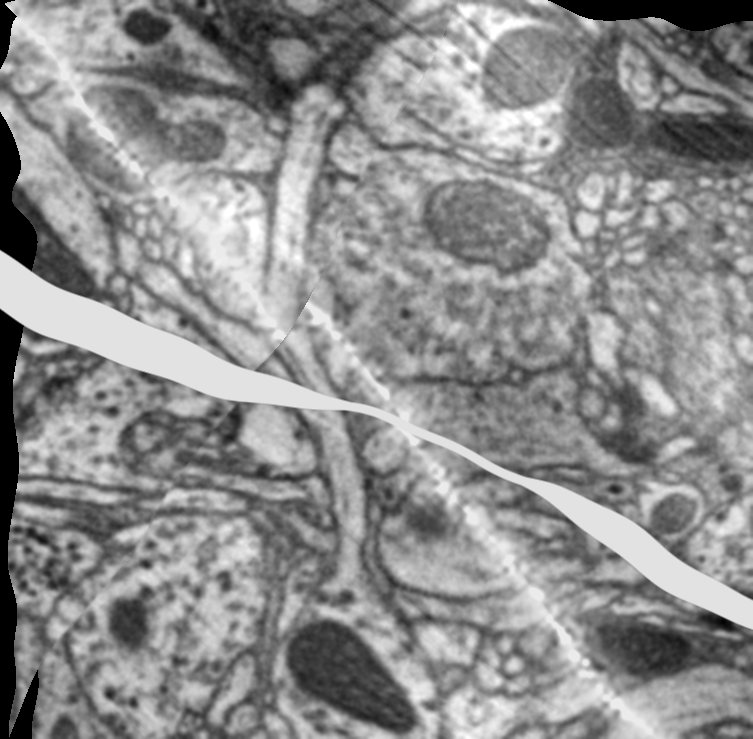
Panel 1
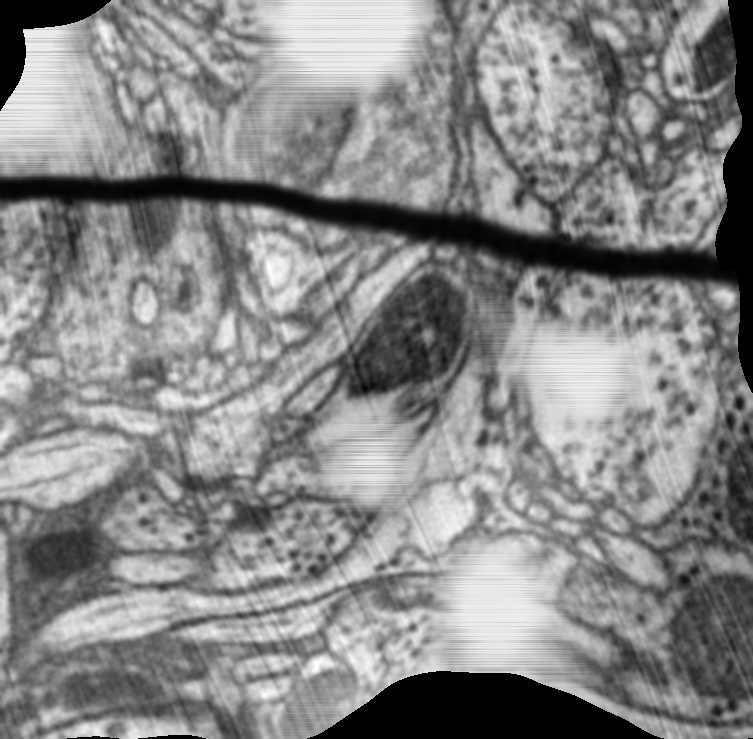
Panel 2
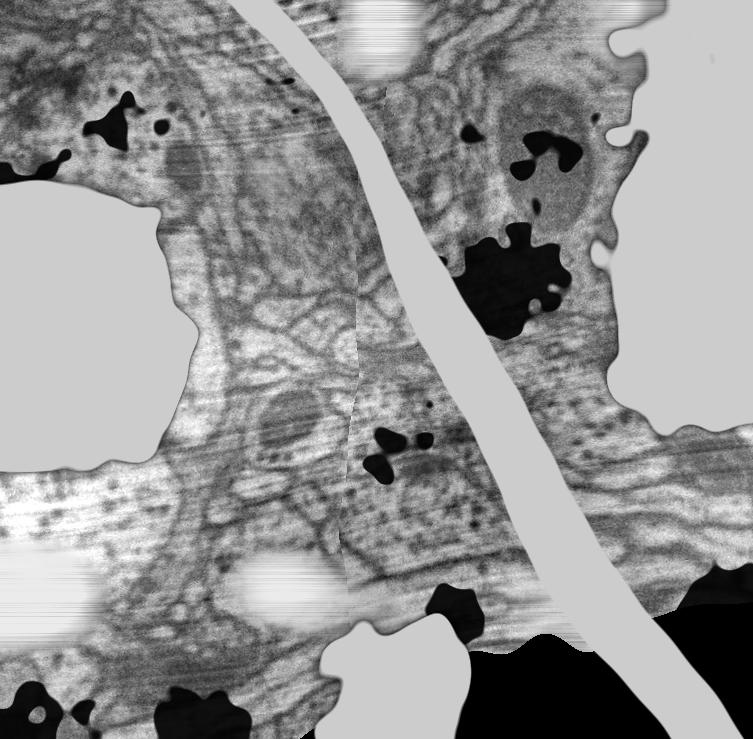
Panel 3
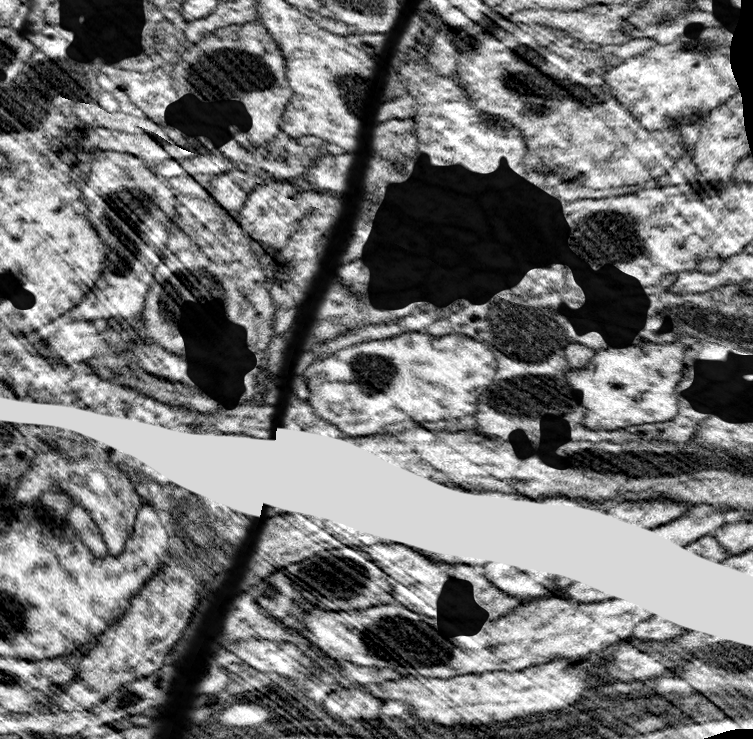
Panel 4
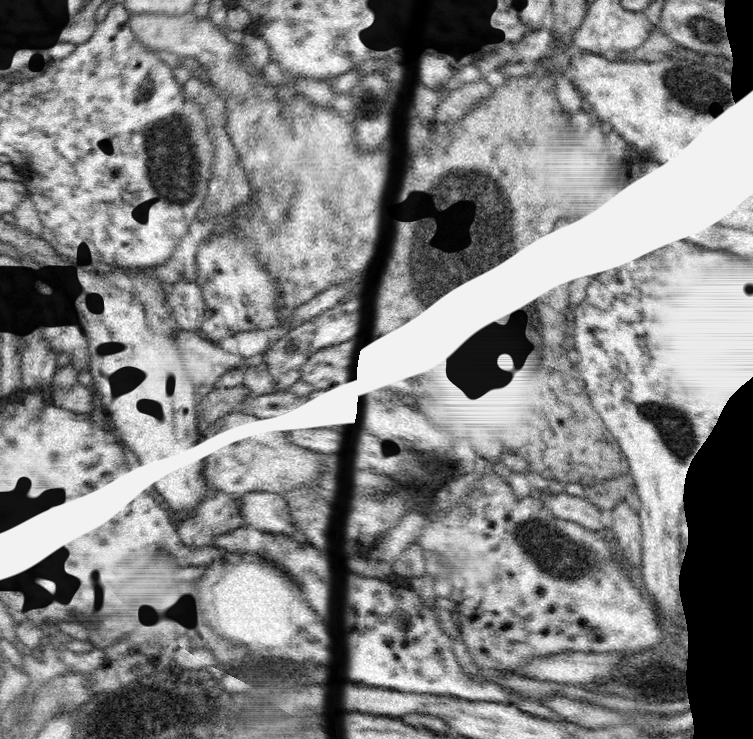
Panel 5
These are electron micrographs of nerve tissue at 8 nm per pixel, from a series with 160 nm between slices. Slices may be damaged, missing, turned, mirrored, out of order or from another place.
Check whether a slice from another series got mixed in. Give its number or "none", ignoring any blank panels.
4

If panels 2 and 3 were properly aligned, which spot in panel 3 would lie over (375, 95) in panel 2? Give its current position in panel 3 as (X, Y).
(273, 147)

